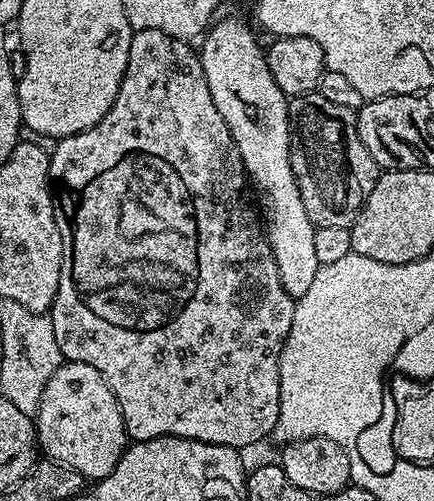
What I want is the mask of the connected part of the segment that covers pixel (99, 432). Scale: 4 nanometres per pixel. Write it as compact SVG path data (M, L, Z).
M65 361L54 375L50 375L34 420L36 440L43 456L69 465L92 483L114 471L130 441L124 430L122 411L110 387L94 367L77 361Z

